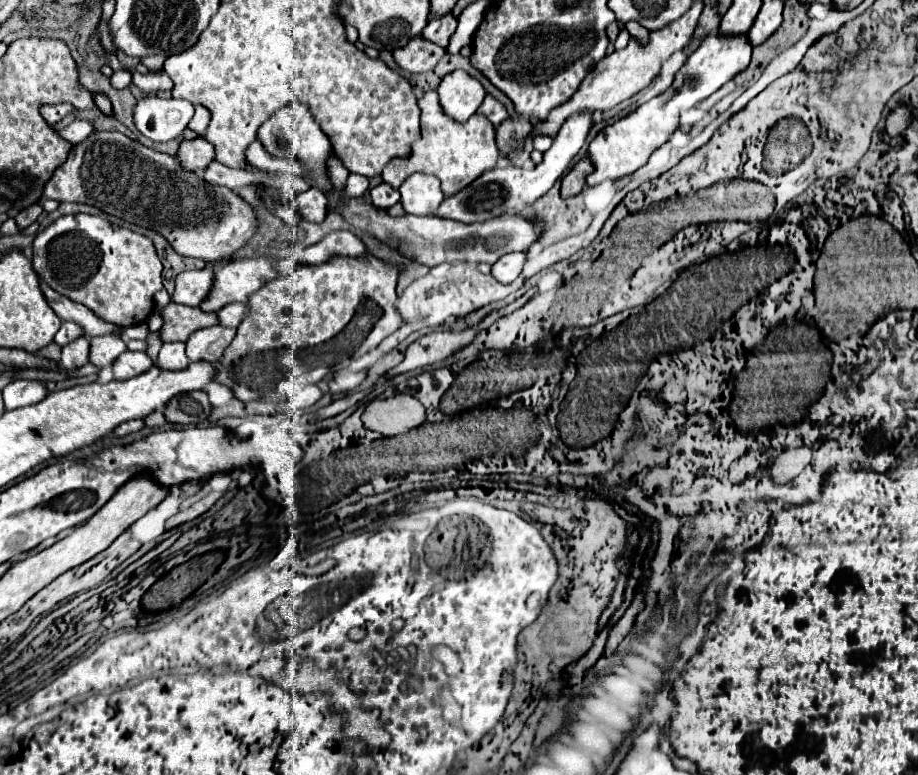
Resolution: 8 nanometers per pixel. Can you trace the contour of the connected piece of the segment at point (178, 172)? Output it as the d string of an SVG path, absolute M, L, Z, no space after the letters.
M97 131L89 135L83 143L75 145L73 153L69 153L69 161L65 161L61 169L57 169L57 173L45 187L45 197L55 201L79 201L95 205L109 215L161 233L177 253L211 263L221 263L225 261L225 257L231 257L231 253L239 251L243 245L249 243L249 239L257 233L259 227L255 207L243 201L241 195L237 195L233 189L207 183L197 173L181 167L175 157L149 149L123 133Z

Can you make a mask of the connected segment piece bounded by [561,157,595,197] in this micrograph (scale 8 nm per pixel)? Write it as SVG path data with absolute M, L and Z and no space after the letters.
M583 157L561 181L561 197L573 197L577 193L581 193L581 189L585 187L585 179L587 175L593 173L593 163L589 157Z

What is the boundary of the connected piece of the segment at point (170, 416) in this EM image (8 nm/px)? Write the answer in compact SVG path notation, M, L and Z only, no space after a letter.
M171 399L171 401L167 403L167 407L165 407L163 413L165 413L165 419L167 419L169 423L181 423L181 425L193 423L193 417L185 415L185 413L177 407L177 399Z

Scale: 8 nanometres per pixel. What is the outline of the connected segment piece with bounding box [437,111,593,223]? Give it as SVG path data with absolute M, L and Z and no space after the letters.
M589 111L571 115L565 121L565 125L559 129L551 149L543 153L545 161L541 161L539 165L531 169L509 165L509 167L495 167L491 171L485 171L481 177L477 177L477 181L473 181L473 185L467 185L465 189L461 189L461 193L445 197L437 211L437 217L449 217L463 223L475 223L475 221L487 221L487 219L499 217L503 213L513 213L517 209L523 209L525 205L531 205L535 199L545 195L553 187L553 183L561 179L561 175L567 171L569 163L583 147L591 125L593 125L593 113Z

